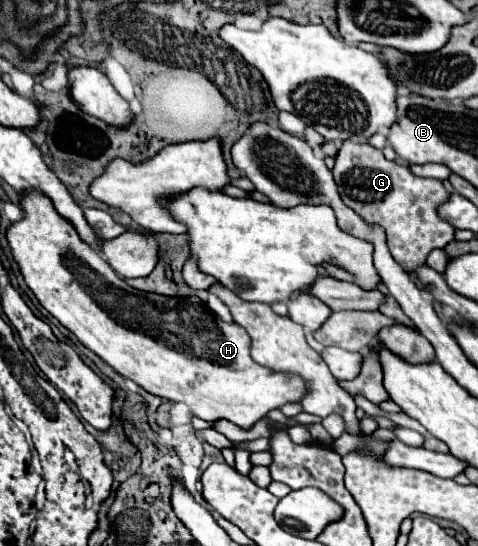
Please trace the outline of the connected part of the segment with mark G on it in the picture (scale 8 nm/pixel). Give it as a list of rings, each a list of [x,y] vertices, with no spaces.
[[[345,140],[335,158],[333,178],[339,186],[341,200],[367,224],[377,224],[385,230],[389,252],[405,272],[417,270],[425,264],[431,250],[443,250],[455,240],[455,228],[437,214],[439,206],[449,200],[449,192],[443,182],[411,174],[407,166],[389,162],[383,152],[371,144],[355,144]]]

